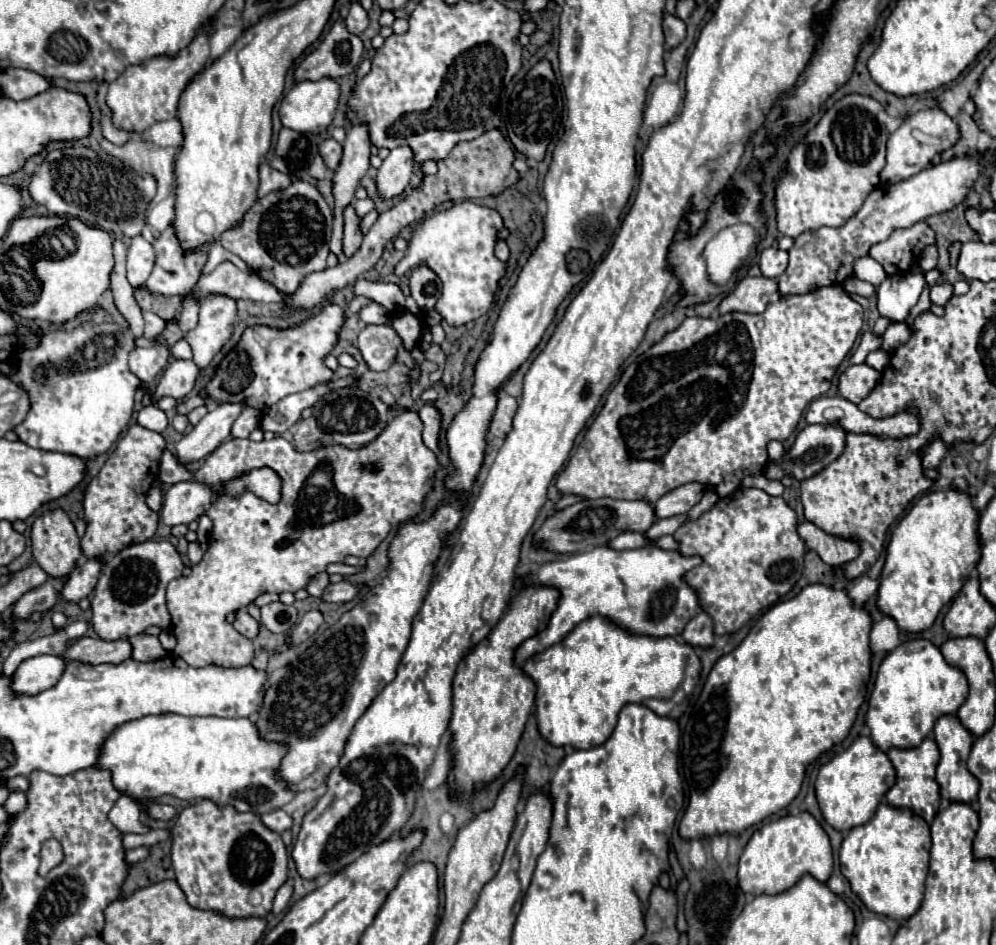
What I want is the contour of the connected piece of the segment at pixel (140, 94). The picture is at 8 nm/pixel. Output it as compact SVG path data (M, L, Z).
M200 31L176 57L154 57L146 63L126 67L126 71L108 85L106 93L106 105L112 111L112 125L130 133L144 133L158 121L174 119L178 113L178 99L188 83L204 69L208 51L208 35Z

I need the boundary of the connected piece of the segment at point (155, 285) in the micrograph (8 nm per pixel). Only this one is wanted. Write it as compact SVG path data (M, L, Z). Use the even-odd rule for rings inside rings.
M170 225L166 231L162 231L158 235L158 239L154 239L154 249L156 249L156 263L154 263L154 271L146 281L146 289L150 293L156 295L178 295L178 297L186 297L188 291L198 283L200 279L200 271L206 263L206 251L198 249L198 251L186 251L174 231L174 225Z

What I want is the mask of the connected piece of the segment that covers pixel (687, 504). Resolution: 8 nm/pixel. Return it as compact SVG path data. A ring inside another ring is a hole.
M684 483L682 487L676 487L674 491L666 493L662 499L656 501L656 515L664 519L664 517L688 513L690 507L694 507L694 503L702 499L702 491L704 491L702 483Z

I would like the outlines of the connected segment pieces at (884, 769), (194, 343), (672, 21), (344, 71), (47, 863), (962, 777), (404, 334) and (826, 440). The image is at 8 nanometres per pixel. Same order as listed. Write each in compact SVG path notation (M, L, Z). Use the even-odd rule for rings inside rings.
M858 737L842 755L834 757L830 763L820 767L816 777L816 799L826 823L830 823L836 831L846 833L852 827L868 823L874 817L874 811L886 791L894 785L896 771L890 759L878 757L876 745L870 737Z
M208 295L200 305L198 325L184 335L190 343L194 361L204 369L232 335L236 321L236 301L228 295Z
M666 13L662 27L664 27L664 35L666 35L666 45L668 45L670 49L684 41L684 37L686 37L686 25L684 25L684 21L678 19L676 15Z
M338 19L322 43L304 57L304 61L296 67L296 81L310 79L318 81L322 77L340 79L352 73L362 57L362 41L358 35L352 35L344 21Z
M48 839L42 845L42 871L50 871L62 861L62 847L56 839Z
M944 715L934 725L934 741L940 751L940 761L936 767L936 783L940 785L940 795L952 803L974 803L978 797L978 779L966 769L966 759L974 737L962 727L956 715Z
M400 311L392 319L392 327L402 337L406 349L414 349L420 343L420 337L422 337L420 333L422 333L424 321L422 321L422 317L412 315L410 311Z
M826 423L826 425L808 425L806 429L802 429L794 441L794 445L790 447L790 451L786 451L784 461L780 465L770 463L766 467L766 477L768 479L776 479L780 481L784 475L794 475L796 479L806 479L812 477L814 473L822 471L826 465L830 465L834 459L838 459L838 455L842 455L846 447L846 431L842 431L842 427L838 427L836 423Z

